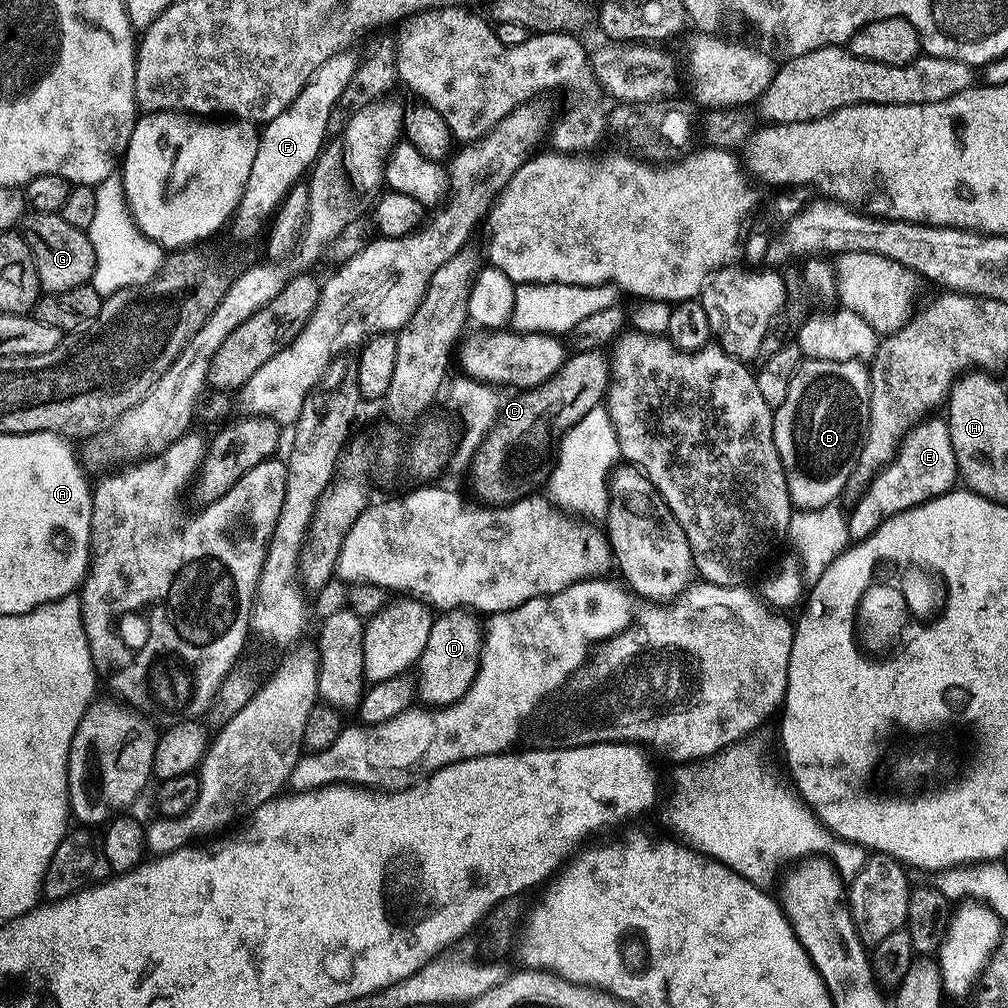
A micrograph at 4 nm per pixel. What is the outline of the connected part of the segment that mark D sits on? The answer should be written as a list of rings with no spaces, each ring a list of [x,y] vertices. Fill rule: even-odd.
[[[452,608],[443,611],[433,619],[430,638],[426,638],[426,650],[422,650],[418,661],[418,696],[428,706],[447,706],[460,700],[462,694],[474,682],[480,669],[480,649],[482,647],[482,624],[477,617],[465,608]]]

